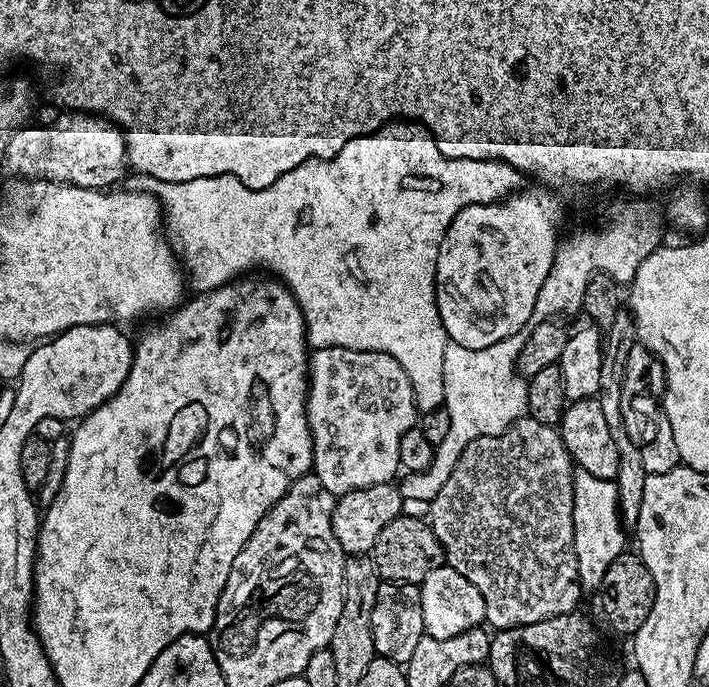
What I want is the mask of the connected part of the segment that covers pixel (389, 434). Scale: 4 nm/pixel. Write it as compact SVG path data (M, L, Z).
M318 348L311 353L308 362L308 425L312 431L312 472L322 482L322 486L326 486L326 490L330 490L330 494L334 497L341 497L347 492L354 490L362 490L366 483L364 477L364 456L392 456L399 457L400 443L402 442L402 434L406 434L406 430L417 427L418 413L416 410L416 399L414 398L414 390L410 378L406 374L406 370L402 370L402 366L390 354L385 352L363 352L362 350L350 350L349 348Z

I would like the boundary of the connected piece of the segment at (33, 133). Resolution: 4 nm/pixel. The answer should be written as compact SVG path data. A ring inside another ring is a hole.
M86 112L60 114L49 128L25 126L7 137L4 164L16 178L73 184L79 188L111 189L128 168L124 134L117 125Z

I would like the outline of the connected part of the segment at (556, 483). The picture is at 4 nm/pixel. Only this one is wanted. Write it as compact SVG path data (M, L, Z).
M524 415L519 420L516 420L510 428L506 429L504 433L500 433L497 436L477 438L476 441L470 442L464 450L461 452L461 456L458 458L457 465L454 466L453 472L450 474L450 478L447 479L446 484L442 486L442 490L438 491L437 496L431 501L430 509L432 509L432 516L430 515L430 523L434 534L438 538L438 542L442 542L444 547L444 559L447 567L453 568L458 574L462 574L462 578L466 578L470 582L474 582L474 586L478 586L478 594L482 594L484 599L484 605L486 606L486 614L484 615L485 621L490 625L493 624L493 629L499 630L501 628L517 628L523 624L529 624L530 622L542 622L546 618L554 618L558 614L566 614L567 612L577 611L578 605L576 604L582 597L582 589L580 587L580 575L578 574L578 562L576 561L576 555L574 554L574 482L572 481L574 475L574 463L571 454L567 450L567 446L564 445L563 438L560 436L559 431L553 425L543 424L534 419L533 416Z

